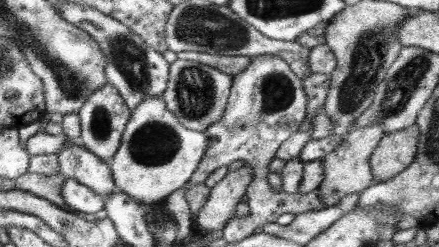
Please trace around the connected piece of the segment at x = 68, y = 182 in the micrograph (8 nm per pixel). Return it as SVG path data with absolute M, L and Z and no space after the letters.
M64 177L60 194L66 202L65 207L73 212L86 214L104 209L104 198L72 177Z

